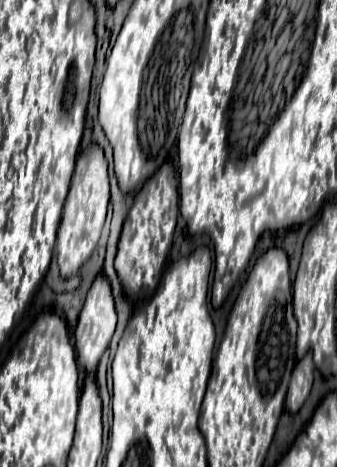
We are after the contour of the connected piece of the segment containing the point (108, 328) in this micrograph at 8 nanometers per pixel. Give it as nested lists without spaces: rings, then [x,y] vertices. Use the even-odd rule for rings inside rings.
[[[97,276],[89,294],[87,294],[85,306],[83,306],[81,316],[79,316],[79,324],[75,328],[77,360],[79,360],[79,366],[83,368],[85,374],[95,374],[97,372],[99,360],[101,360],[103,352],[109,348],[115,326],[117,326],[117,314],[115,314],[115,304],[113,304],[113,296],[111,296],[111,286],[109,286],[105,276]]]

